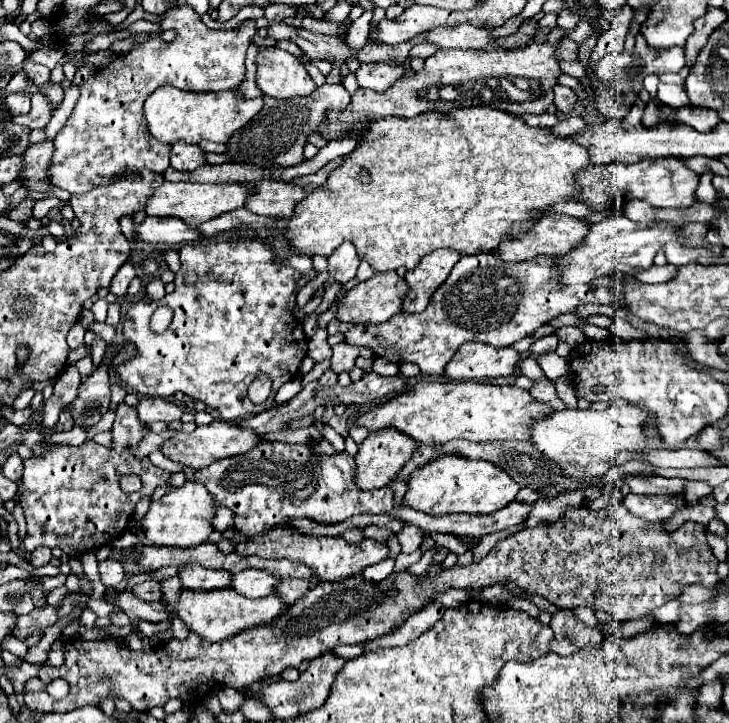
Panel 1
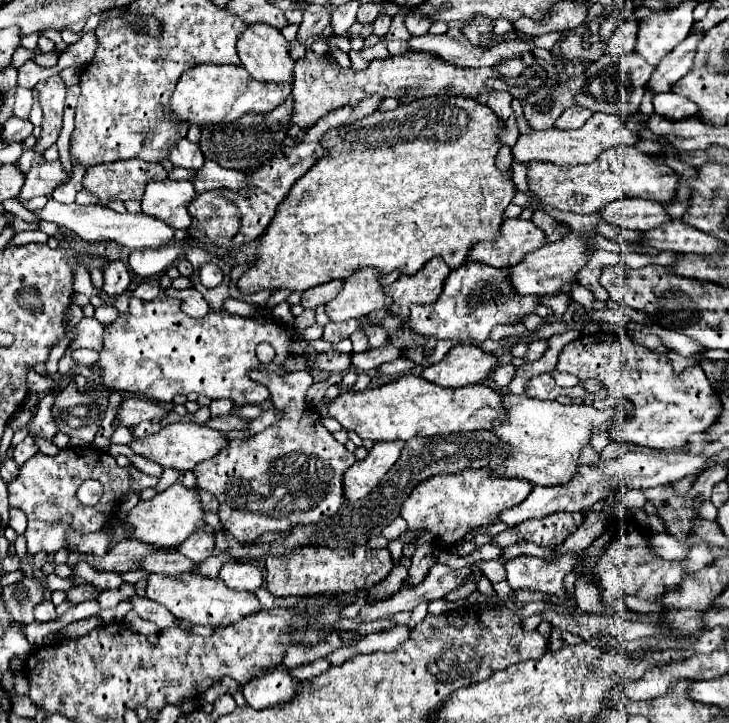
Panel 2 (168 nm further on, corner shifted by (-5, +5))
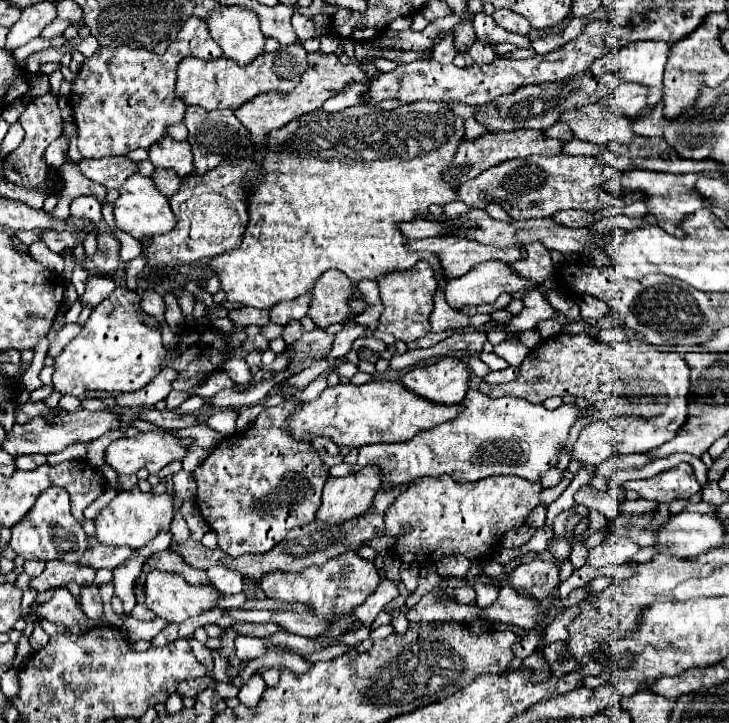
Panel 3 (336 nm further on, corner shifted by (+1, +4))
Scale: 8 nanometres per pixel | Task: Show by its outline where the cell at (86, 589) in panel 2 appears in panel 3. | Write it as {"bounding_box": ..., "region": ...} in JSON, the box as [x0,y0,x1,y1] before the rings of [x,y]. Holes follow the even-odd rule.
{"bounding_box":[30,588,92,634],"region":[[[68,588],[56,590],[50,602],[40,604],[40,606],[34,604],[30,608],[30,612],[38,618],[44,618],[44,620],[50,620],[54,624],[66,626],[74,634],[84,634],[84,632],[80,632],[80,626],[83,623],[87,623],[88,626],[92,624],[92,620],[88,619],[79,605],[76,604],[76,600],[74,600],[74,596],[70,594]]]}

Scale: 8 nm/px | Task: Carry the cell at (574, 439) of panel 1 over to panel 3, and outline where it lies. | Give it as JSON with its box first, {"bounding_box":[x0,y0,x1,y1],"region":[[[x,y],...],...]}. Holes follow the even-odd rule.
{"bounding_box":[352,390,580,492],"region":[[[468,390],[462,400],[462,412],[444,424],[418,432],[408,442],[398,444],[368,444],[358,448],[358,460],[352,474],[364,466],[376,466],[382,472],[392,470],[392,476],[382,476],[382,492],[422,476],[448,474],[460,482],[476,482],[488,476],[512,474],[532,482],[556,464],[560,448],[568,440],[570,426],[578,420],[580,408],[562,404],[556,410],[546,410],[542,404],[530,404],[522,398],[490,398],[478,390]]]}

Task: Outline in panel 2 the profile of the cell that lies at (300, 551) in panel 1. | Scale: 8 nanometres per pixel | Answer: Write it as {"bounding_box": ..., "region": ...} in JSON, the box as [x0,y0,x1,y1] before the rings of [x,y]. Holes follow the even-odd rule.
{"bounding_box":[265,545,394,597],"region":[[[304,545],[300,549],[290,549],[290,553],[265,558],[266,583],[270,593],[280,597],[308,597],[334,591],[354,593],[360,587],[374,587],[390,573],[392,565],[394,563],[388,549],[370,549],[368,545],[354,545],[350,549]]]}

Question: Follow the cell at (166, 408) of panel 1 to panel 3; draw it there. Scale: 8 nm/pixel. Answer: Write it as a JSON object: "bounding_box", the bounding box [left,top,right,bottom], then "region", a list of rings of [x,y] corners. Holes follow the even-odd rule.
{"bounding_box":[2,410,120,458],"region":[[[82,410],[76,414],[62,414],[62,416],[48,416],[48,418],[32,418],[26,424],[14,424],[12,432],[6,432],[6,438],[2,442],[2,448],[18,458],[24,454],[52,454],[52,452],[60,452],[70,444],[76,442],[88,442],[88,440],[96,440],[102,434],[106,434],[108,430],[116,430],[120,426],[120,418],[110,414],[110,412],[90,412],[90,410]]]}

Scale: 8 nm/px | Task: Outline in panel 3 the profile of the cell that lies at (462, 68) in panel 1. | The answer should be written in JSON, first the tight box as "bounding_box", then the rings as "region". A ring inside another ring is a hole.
{"bounding_box":[234,52,372,142],"region":[[[310,52],[308,54],[308,68],[302,76],[302,82],[292,90],[292,92],[268,92],[268,94],[260,94],[248,102],[244,102],[240,108],[234,110],[236,118],[240,120],[240,124],[248,130],[250,138],[254,138],[254,142],[262,142],[264,136],[274,130],[280,128],[284,124],[288,124],[292,118],[298,118],[302,114],[308,114],[310,110],[316,110],[322,106],[324,100],[328,100],[330,96],[338,94],[350,80],[372,80],[372,76],[368,76],[366,72],[360,70],[358,64],[342,64],[334,54],[324,54],[324,52]]]}

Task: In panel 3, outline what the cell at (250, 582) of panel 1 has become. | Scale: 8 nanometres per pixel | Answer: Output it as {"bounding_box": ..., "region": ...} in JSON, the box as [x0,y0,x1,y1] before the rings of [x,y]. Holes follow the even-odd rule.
{"bounding_box":[208,566,244,594],"region":[[[224,566],[210,568],[208,578],[210,578],[212,586],[222,594],[238,594],[238,592],[242,592],[242,586],[244,586],[244,576],[234,570],[228,570]]]}

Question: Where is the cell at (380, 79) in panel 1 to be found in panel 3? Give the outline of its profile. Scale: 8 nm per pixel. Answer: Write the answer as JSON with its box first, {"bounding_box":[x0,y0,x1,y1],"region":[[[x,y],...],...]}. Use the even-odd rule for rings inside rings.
{"bounding_box":[468,42,496,64],"region":[[[474,42],[470,48],[468,48],[468,54],[472,56],[474,62],[478,64],[492,64],[496,60],[496,54],[492,50],[490,44],[484,44],[484,42]]]}

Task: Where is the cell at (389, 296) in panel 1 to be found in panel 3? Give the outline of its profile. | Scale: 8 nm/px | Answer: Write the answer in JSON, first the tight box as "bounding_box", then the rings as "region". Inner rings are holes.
{"bounding_box":[308,270,354,328],"region":[[[326,270],[326,274],[322,274],[310,290],[312,302],[308,318],[318,328],[328,328],[330,324],[342,324],[350,312],[346,300],[350,298],[352,286],[354,286],[352,280],[344,272]]]}

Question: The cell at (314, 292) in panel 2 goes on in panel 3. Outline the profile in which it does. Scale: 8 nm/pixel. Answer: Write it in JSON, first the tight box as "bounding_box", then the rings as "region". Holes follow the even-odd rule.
{"bounding_box":[270,294,310,326],"region":[[[310,294],[298,296],[294,300],[278,302],[270,310],[270,322],[276,322],[280,326],[288,326],[292,320],[302,320],[308,312],[308,306],[310,306]]]}

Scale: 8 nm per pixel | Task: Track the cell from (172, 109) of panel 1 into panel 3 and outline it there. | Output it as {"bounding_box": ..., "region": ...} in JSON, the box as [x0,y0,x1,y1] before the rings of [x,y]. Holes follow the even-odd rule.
{"bounding_box":[176,44,306,110],"region":[[[288,44],[278,48],[276,52],[262,52],[248,66],[240,66],[230,62],[228,58],[216,60],[200,60],[200,58],[184,58],[178,64],[178,80],[176,92],[188,106],[202,106],[206,110],[216,108],[236,108],[254,98],[256,94],[266,94],[272,90],[288,92],[292,90],[306,70],[306,50],[300,44]]]}

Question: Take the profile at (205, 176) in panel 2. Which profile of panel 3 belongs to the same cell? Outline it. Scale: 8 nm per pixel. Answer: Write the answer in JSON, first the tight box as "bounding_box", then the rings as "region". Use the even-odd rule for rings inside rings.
{"bounding_box":[152,168,182,198],"region":[[[154,168],[152,180],[156,184],[156,190],[160,190],[160,194],[164,194],[168,198],[172,194],[176,194],[176,190],[180,188],[180,182],[182,182],[182,178],[176,178],[176,174],[172,174],[172,170],[168,170],[168,168]]]}

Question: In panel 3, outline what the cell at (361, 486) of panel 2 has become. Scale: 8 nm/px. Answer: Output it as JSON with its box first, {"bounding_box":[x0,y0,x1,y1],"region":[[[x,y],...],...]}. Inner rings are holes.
{"bounding_box":[314,470,380,526],"region":[[[364,470],[364,474],[350,474],[344,478],[328,478],[314,522],[340,526],[362,516],[376,496],[376,486],[380,486],[376,470]]]}

